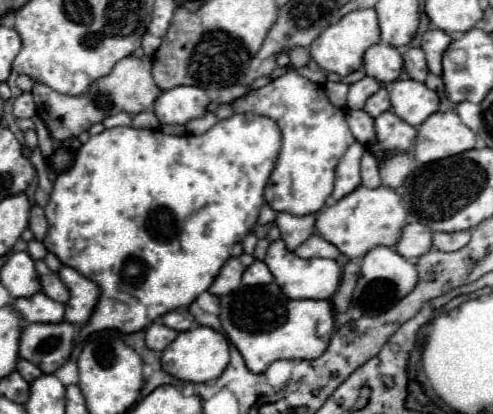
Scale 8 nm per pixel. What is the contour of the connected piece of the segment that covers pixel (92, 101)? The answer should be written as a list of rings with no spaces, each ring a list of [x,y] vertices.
[[[128,55],[128,57],[120,59],[108,75],[92,81],[90,89],[84,95],[62,95],[62,93],[56,93],[54,89],[50,89],[48,85],[44,85],[40,81],[36,81],[34,89],[32,89],[38,115],[46,123],[50,135],[58,141],[78,137],[82,131],[90,129],[90,125],[100,123],[106,117],[116,115],[120,111],[130,113],[130,115],[150,111],[152,103],[156,101],[156,97],[160,93],[162,91],[158,89],[158,85],[152,79],[152,59],[146,55],[144,57]]]

